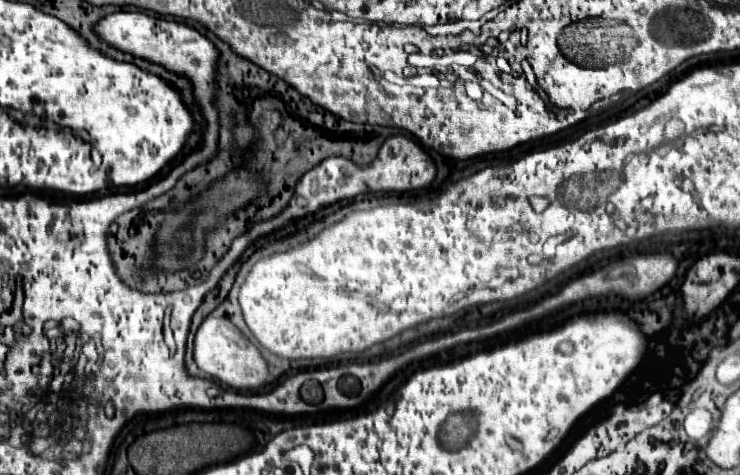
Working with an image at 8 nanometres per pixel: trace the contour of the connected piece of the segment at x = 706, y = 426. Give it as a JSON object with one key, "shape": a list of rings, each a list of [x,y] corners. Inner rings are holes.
{"shape":[[[696,408],[692,410],[686,420],[684,420],[684,428],[686,428],[686,434],[692,438],[692,440],[700,440],[704,434],[710,432],[710,426],[712,426],[712,416],[706,408]]]}

